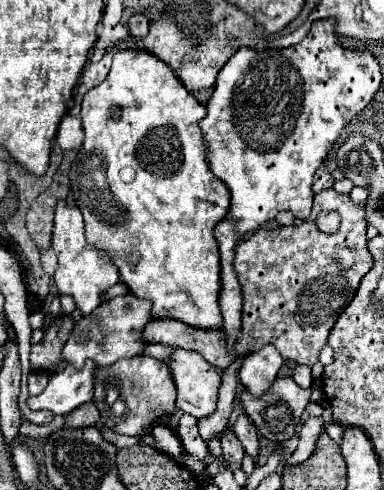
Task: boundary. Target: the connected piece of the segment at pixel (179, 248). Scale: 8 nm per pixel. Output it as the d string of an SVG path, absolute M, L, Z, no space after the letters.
M120 50L114 56L112 70L110 70L108 78L84 94L80 116L82 116L82 128L86 132L86 140L84 140L84 146L78 152L78 156L70 168L70 184L72 184L72 194L76 198L76 206L84 214L86 242L110 258L110 262L118 268L120 278L132 290L132 294L152 302L152 316L156 320L172 318L172 320L180 320L192 328L220 330L222 328L222 314L220 314L220 302L218 300L220 300L220 290L222 290L222 276L220 276L218 242L216 242L212 230L228 212L230 190L226 188L226 184L222 180L212 176L212 170L210 170L206 142L204 142L202 130L198 128L198 120L206 116L206 108L184 88L184 84L178 80L174 70L164 60L160 60L156 54L144 52L144 50Z

